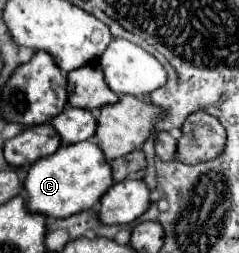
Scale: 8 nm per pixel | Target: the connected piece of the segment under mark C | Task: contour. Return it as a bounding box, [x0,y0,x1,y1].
[22,141,112,217]

